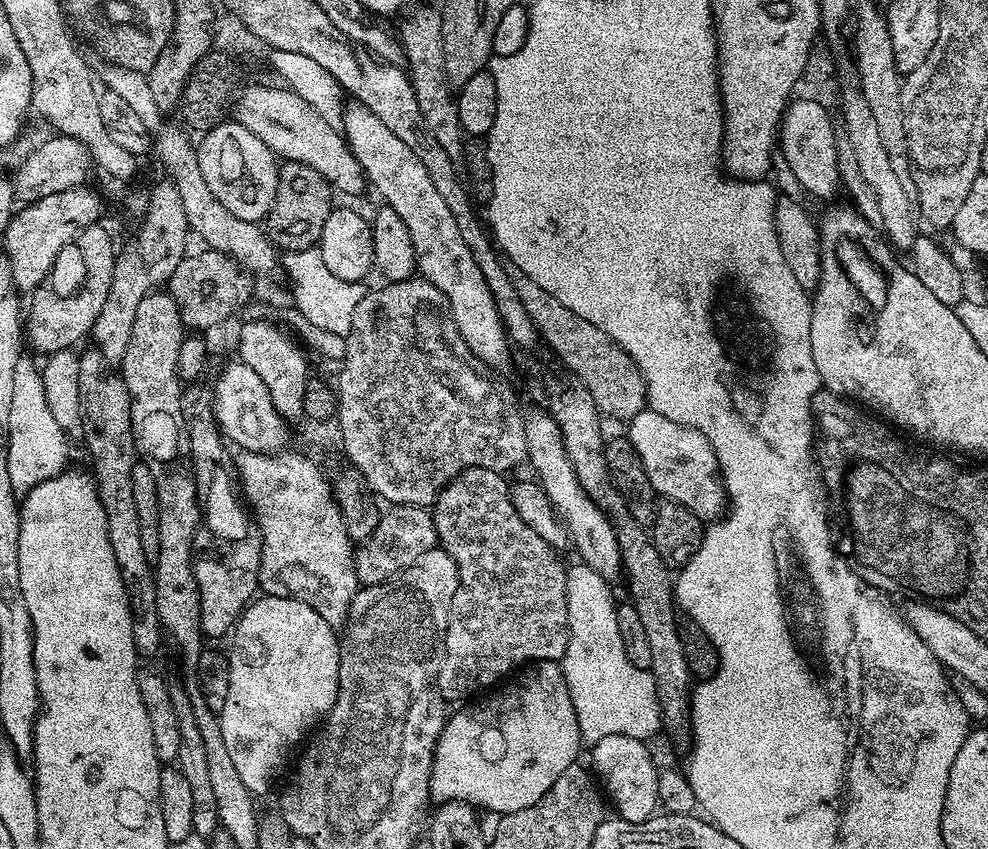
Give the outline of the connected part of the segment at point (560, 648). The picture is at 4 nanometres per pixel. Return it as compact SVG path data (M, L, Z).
M467 468L440 491L431 509L439 547L454 558L460 579L450 606L444 654L436 683L445 702L467 701L537 660L563 661L568 645L568 573L565 565L560 565L556 558L557 549L542 542L542 538L518 518L518 510L514 510L508 497L509 481L504 480L507 479L494 470Z

